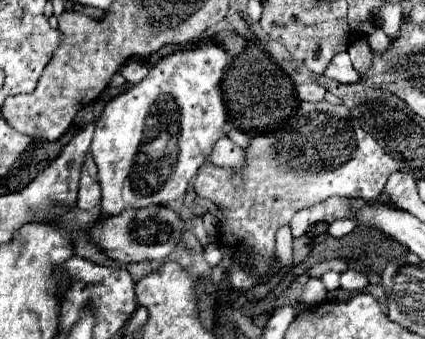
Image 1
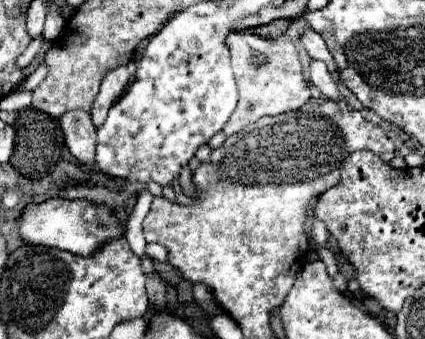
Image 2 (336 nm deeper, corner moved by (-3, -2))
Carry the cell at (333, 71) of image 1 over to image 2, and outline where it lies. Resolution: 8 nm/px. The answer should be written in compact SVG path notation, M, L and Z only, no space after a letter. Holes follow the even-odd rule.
M310 27L304 29L302 35L300 35L300 41L302 41L304 49L308 51L308 55L310 55L312 59L316 59L316 61L324 61L326 67L328 67L328 71L336 71L336 63L334 63L330 51L328 51L324 39L322 39L314 29L310 29Z

